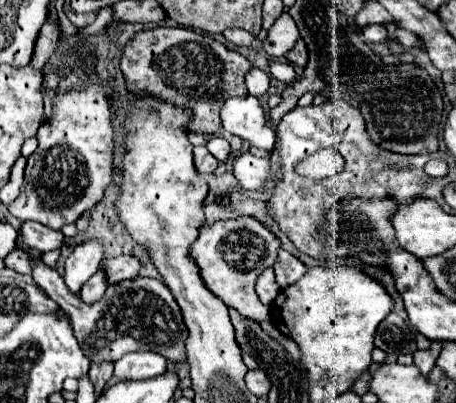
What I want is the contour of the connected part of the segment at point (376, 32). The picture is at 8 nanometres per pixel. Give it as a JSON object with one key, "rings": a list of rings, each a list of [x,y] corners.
{"rings":[[[369,24],[365,26],[365,40],[367,42],[385,42],[387,40],[387,30],[381,24]]]}

